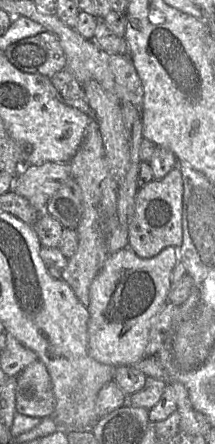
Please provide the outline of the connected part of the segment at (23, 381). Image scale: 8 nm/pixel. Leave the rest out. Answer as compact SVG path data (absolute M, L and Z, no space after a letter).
M41 360L27 366L17 376L16 412L46 418L54 415L56 398L49 372Z

